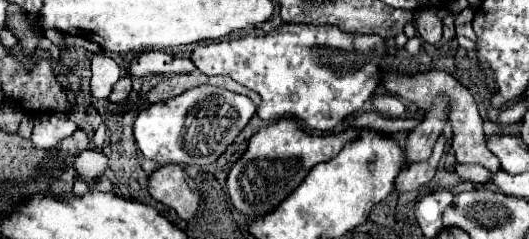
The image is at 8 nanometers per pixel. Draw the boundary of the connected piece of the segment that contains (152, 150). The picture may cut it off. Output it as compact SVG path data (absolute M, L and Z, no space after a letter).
M197 86L181 96L149 104L133 122L133 136L141 154L157 164L205 166L213 164L241 134L255 114L255 104L243 96L217 86Z

